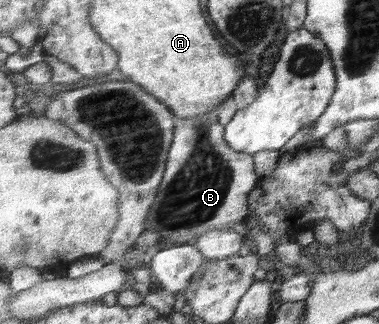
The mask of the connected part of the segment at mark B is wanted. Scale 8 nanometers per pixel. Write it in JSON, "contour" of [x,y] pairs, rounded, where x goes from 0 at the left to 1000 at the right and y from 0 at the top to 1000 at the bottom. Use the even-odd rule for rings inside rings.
{"contour":[[[586,327],[559,349],[509,367],[472,367],[464,386],[464,426],[449,469],[443,525],[435,537],[422,596],[401,633],[391,670],[391,701],[425,722],[430,759],[483,756],[520,747],[528,731],[565,707],[607,707],[620,691],[646,682],[660,664],[660,602],[686,562],[673,515],[673,485],[646,469],[625,469],[596,432],[596,386],[578,380]]]}

